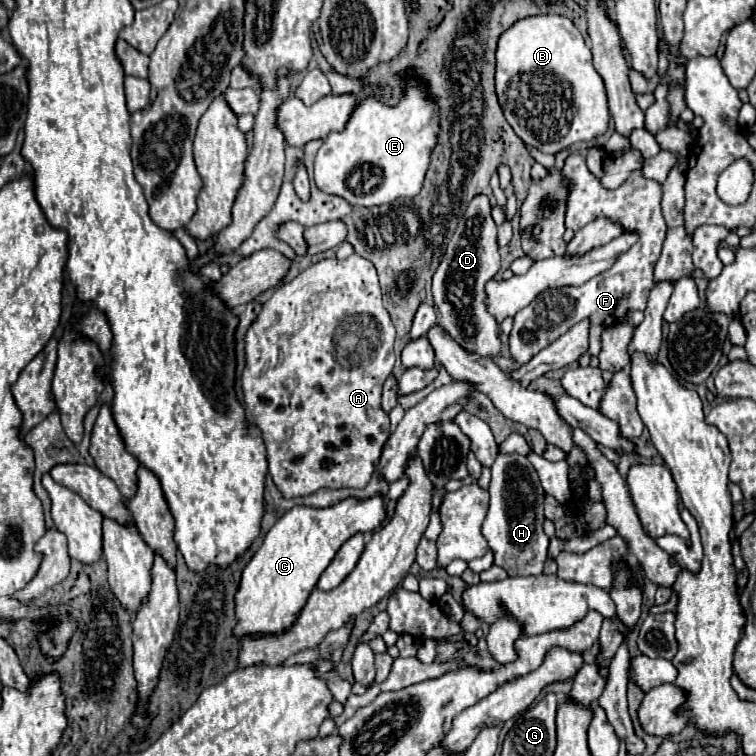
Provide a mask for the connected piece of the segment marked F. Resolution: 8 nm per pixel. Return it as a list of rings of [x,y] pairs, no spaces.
[[[571,153],[565,159],[561,175],[563,185],[569,189],[565,215],[565,225],[569,229],[579,231],[597,217],[607,217],[615,219],[615,223],[623,227],[623,233],[635,231],[639,239],[623,255],[619,255],[619,259],[615,259],[615,263],[607,271],[595,275],[595,279],[589,279],[581,287],[547,289],[533,303],[523,307],[523,311],[517,311],[513,331],[509,335],[509,347],[513,359],[521,365],[527,363],[543,347],[549,347],[549,343],[555,343],[559,335],[565,335],[575,323],[583,319],[591,319],[591,343],[583,353],[583,361],[599,355],[601,335],[607,327],[623,323],[629,311],[645,311],[647,297],[653,287],[653,267],[659,259],[663,239],[667,237],[667,221],[661,213],[661,183],[643,177],[641,169],[635,171],[635,175],[631,175],[631,179],[623,183],[623,187],[605,189],[601,179],[587,169],[585,155]]]

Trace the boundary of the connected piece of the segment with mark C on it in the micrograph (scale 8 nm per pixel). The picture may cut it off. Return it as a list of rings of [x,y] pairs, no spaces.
[[[371,497],[365,501],[347,499],[325,509],[295,505],[281,515],[241,573],[235,593],[237,641],[243,639],[243,635],[275,635],[275,631],[287,631],[339,547],[355,533],[375,531],[383,523],[385,511],[387,497]]]

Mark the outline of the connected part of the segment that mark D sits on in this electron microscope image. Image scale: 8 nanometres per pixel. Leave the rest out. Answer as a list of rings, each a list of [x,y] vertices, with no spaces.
[[[475,195],[467,205],[467,211],[459,217],[457,229],[447,243],[445,255],[433,275],[433,299],[439,311],[439,325],[467,351],[481,357],[499,355],[499,325],[493,315],[487,313],[483,299],[483,287],[499,269],[497,227],[491,217],[491,203],[487,195]]]

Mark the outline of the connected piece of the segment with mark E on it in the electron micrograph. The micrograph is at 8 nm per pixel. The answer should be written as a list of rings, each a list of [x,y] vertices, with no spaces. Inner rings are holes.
[[[411,81],[405,97],[397,107],[387,107],[381,99],[369,97],[357,105],[343,133],[331,133],[315,157],[315,185],[319,191],[343,197],[353,207],[371,207],[391,203],[399,197],[415,197],[421,191],[423,177],[429,165],[429,153],[435,145],[435,135],[439,131],[439,117],[435,103],[427,91]]]

